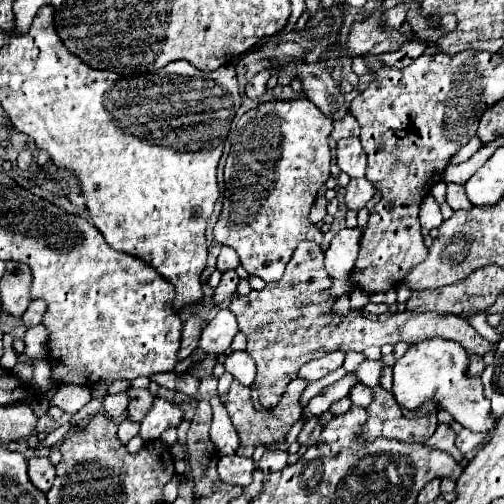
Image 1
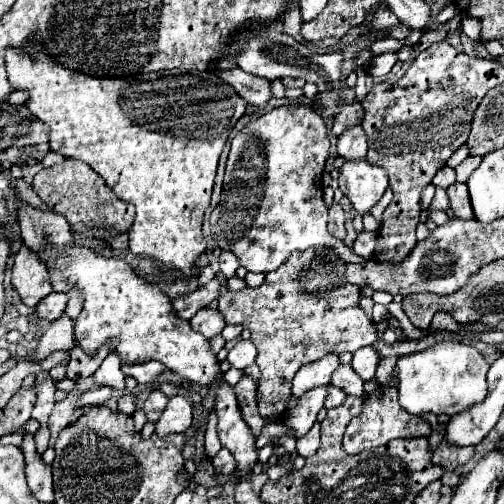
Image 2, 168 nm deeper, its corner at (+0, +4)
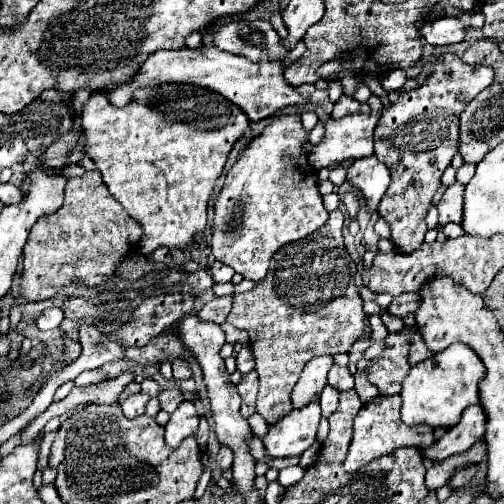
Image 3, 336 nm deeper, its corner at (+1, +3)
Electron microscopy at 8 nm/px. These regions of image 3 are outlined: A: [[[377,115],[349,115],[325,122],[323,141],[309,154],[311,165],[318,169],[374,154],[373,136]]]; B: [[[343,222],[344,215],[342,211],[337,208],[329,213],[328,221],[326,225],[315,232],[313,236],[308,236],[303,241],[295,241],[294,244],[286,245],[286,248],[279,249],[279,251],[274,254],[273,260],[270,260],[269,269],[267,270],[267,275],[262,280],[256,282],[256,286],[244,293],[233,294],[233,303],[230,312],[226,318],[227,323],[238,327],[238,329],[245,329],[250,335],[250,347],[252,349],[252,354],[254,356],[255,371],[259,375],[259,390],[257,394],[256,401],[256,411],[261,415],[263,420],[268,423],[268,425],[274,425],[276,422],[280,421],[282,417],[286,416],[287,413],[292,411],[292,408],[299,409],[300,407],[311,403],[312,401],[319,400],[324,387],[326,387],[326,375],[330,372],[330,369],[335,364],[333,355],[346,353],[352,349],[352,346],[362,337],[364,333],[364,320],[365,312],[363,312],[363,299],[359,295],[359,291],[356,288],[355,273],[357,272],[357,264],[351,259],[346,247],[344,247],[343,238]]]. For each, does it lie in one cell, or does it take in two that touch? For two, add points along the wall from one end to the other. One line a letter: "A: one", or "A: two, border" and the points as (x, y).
A: one
B: two, border (332, 355), (316, 355), (302, 368), (290, 394), (290, 402), (293, 407)

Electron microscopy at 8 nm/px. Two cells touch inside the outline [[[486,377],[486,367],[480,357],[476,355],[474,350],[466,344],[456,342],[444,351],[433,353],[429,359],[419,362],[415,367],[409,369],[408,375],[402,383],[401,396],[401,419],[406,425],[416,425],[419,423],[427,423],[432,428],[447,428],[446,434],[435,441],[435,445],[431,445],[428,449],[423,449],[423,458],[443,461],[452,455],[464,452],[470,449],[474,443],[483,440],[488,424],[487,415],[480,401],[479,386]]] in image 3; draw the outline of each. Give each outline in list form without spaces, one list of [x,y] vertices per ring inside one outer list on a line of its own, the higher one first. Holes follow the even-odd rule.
[[[456,342],[444,351],[433,353],[429,359],[409,369],[402,383],[401,419],[406,425],[427,423],[432,428],[450,428],[458,423],[467,407],[480,401],[479,386],[486,377],[486,367],[474,350]]]
[[[481,403],[467,407],[458,423],[447,428],[446,434],[428,449],[423,449],[423,458],[443,461],[452,455],[470,449],[474,443],[483,440],[488,424],[487,415]]]

